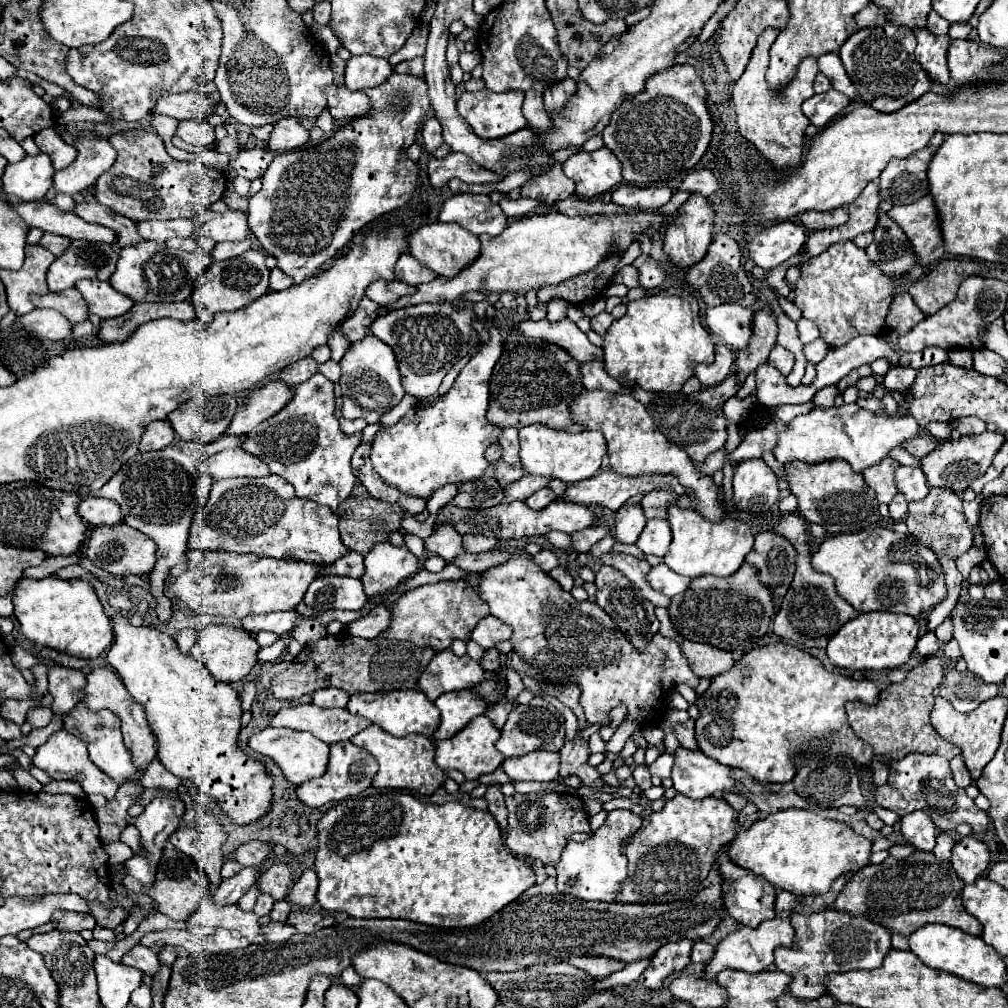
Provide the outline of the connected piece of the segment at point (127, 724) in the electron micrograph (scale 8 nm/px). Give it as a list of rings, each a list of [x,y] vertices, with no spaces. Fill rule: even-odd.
[[[94,668],[88,676],[88,684],[84,686],[84,696],[82,696],[82,704],[86,704],[88,710],[92,712],[98,712],[102,708],[108,708],[112,710],[114,714],[118,714],[122,718],[122,734],[124,734],[124,744],[126,748],[130,750],[132,754],[132,762],[136,766],[138,772],[144,772],[148,768],[148,764],[154,760],[156,756],[156,748],[154,748],[154,736],[148,728],[148,722],[146,722],[146,716],[144,716],[144,708],[130,696],[130,692],[126,690],[126,686],[116,678],[116,674],[108,668]]]

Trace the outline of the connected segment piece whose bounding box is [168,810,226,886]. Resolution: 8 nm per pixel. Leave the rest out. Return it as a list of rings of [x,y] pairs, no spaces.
[[[206,810],[198,822],[176,830],[168,840],[176,850],[194,858],[198,870],[206,876],[208,884],[218,886],[222,882],[220,870],[224,860],[220,846],[226,840],[226,832],[220,820],[210,810]]]

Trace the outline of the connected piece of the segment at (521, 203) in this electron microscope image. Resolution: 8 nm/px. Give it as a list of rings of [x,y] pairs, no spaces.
[[[502,196],[500,198],[500,208],[504,208],[504,212],[506,212],[506,216],[526,216],[526,214],[530,214],[530,212],[534,212],[536,208],[538,208],[540,204],[536,202],[536,200],[532,200],[532,198],[518,198],[518,200],[510,200],[508,196]]]

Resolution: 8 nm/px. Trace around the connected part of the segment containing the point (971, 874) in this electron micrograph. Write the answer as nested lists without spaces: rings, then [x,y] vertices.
[[[966,836],[954,846],[950,864],[966,884],[972,884],[988,868],[990,854],[984,842],[974,836]]]

